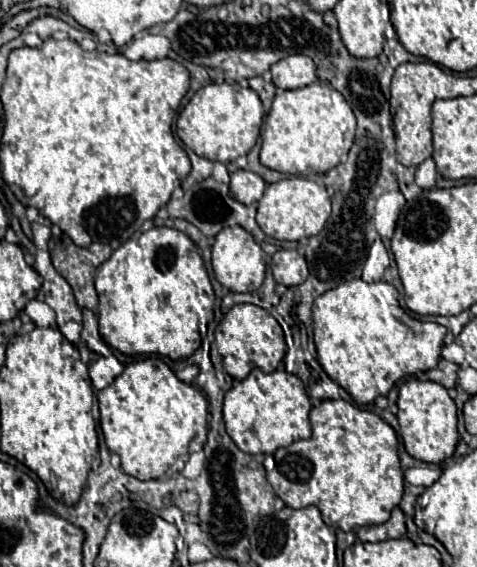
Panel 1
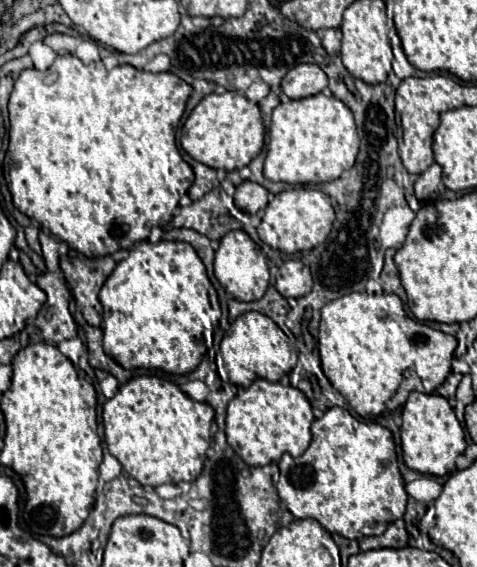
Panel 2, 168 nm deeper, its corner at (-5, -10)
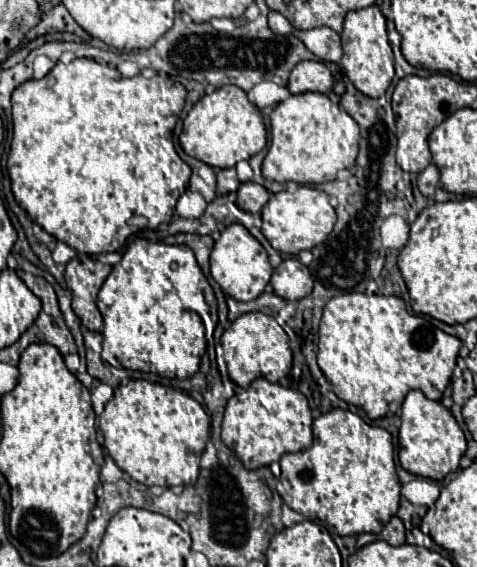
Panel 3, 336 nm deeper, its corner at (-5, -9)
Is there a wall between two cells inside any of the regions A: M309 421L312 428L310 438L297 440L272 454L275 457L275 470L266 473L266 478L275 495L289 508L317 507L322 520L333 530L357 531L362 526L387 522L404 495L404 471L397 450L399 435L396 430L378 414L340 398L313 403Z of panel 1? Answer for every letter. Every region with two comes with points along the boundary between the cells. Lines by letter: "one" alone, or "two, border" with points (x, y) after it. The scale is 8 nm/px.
A: one

